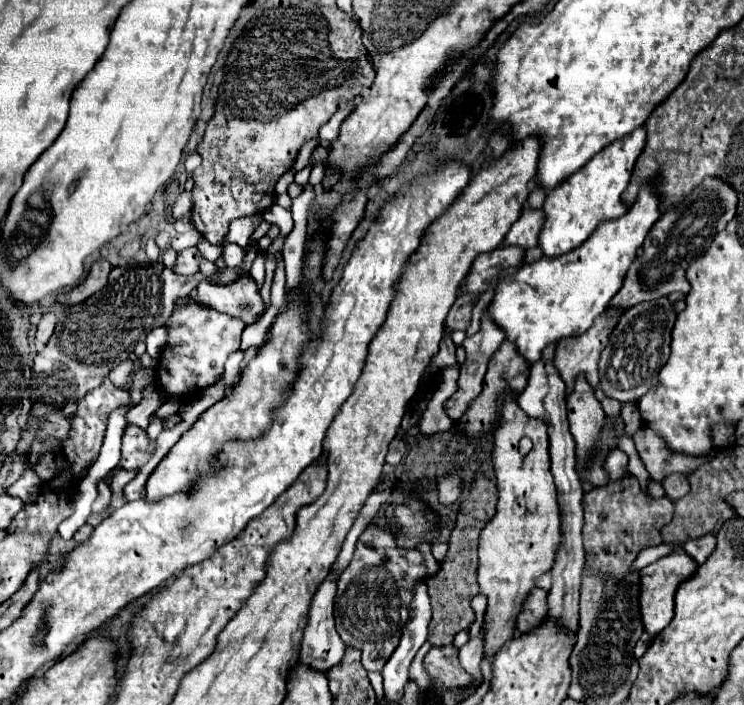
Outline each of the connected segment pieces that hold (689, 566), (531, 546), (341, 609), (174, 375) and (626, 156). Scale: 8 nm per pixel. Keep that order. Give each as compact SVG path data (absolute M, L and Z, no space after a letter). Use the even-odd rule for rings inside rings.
M673 551L671 555L647 565L645 569L641 569L641 615L643 615L643 625L645 631L649 635L657 635L659 631L663 631L671 619L673 619L673 599L675 599L675 591L677 585L681 585L683 581L687 581L693 573L697 571L697 563L683 551Z
M503 397L501 415L497 419L493 431L493 469L495 469L495 485L499 489L497 499L497 513L495 517L483 527L479 537L479 589L487 595L487 611L485 611L485 653L495 655L501 645L513 639L515 633L515 617L521 611L521 605L527 593L535 587L535 577L547 573L553 567L553 559L561 541L559 529L559 507L557 507L557 491L553 485L553 477L549 471L549 437L547 425L535 417L527 417L523 409L519 409L513 397ZM529 437L533 441L533 449L527 455L519 453L519 441Z
M369 525L359 535L353 559L347 565L347 569L341 573L339 583L337 583L335 625L337 625L337 633L341 635L341 639L347 645L357 647L361 651L361 663L367 671L381 671L383 665L387 663L387 659L391 657L391 653L395 651L395 647L401 639L403 625L409 619L409 609L411 609L411 599L413 599L411 591L413 591L413 581L417 577L425 579L425 565L423 565L421 553L415 549L409 551L409 549L395 545L395 535L389 529L383 529L379 525Z
M199 303L175 305L165 325L168 329L168 339L160 356L156 386L171 397L195 395L211 387L223 375L223 365L227 357L239 349L241 333L245 329L243 321L239 321L237 317L227 317L225 313L219 313Z
M643 127L635 129L627 137L613 141L605 149L601 149L583 169L575 171L567 181L561 181L555 189L547 191L547 199L543 211L547 221L539 235L539 245L547 257L563 255L575 247L579 247L601 221L609 221L621 217L627 211L621 195L629 185L629 177L633 165L643 151Z

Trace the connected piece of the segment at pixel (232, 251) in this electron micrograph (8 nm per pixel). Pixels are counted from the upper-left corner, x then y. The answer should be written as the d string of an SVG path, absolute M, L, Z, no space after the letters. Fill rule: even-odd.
M235 243L225 245L225 249L223 249L223 259L225 259L225 263L227 263L229 267L239 267L241 261L243 261L243 257L245 257L245 249L243 249L243 247L239 247L239 245L235 245Z

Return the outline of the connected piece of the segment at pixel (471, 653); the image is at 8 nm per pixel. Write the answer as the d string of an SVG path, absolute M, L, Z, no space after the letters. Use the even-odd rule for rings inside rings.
M483 627L479 629L477 637L469 639L469 641L459 649L461 665L463 665L463 667L467 669L467 673L471 673L477 681L481 679L481 669L479 669L481 657L483 657Z

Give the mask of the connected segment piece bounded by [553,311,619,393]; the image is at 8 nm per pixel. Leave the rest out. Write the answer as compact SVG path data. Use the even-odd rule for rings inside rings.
M601 313L595 319L595 325L587 329L587 333L579 337L563 337L563 341L557 343L555 351L555 367L559 369L561 377L567 381L567 393L573 391L575 377L579 373L587 375L587 381L597 387L599 385L599 357L609 341L609 333L617 325L619 317L611 317L611 313Z

